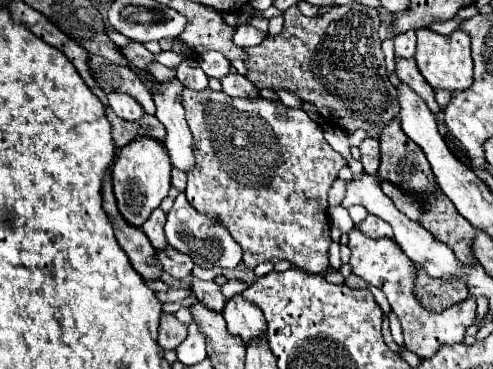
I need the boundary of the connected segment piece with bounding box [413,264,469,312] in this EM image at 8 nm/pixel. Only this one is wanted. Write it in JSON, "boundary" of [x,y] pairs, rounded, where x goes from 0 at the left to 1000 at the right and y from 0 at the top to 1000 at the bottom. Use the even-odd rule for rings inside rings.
{"boundary":[[[842,715],[842,786],[846,813],[874,846],[895,846],[951,802],[947,764],[939,753],[878,753],[854,743],[854,721]]]}

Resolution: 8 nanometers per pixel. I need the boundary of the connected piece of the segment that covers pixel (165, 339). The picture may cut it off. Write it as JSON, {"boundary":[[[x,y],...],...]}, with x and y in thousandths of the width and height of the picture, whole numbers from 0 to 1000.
{"boundary":[[[327,851],[323,873],[323,932],[331,949],[355,949],[379,911],[379,883],[371,883],[355,856]]]}

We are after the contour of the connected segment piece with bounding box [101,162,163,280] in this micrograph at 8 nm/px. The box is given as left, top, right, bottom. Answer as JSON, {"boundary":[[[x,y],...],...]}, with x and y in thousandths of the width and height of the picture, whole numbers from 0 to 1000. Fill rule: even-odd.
{"boundary":[[[225,439],[221,461],[209,482],[205,531],[209,531],[209,569],[213,569],[217,591],[225,596],[233,645],[237,645],[241,667],[249,672],[249,683],[262,694],[270,726],[290,748],[290,759],[327,753],[331,726],[314,705],[314,678],[302,661],[302,650],[294,645],[290,623],[262,612],[237,569],[237,547],[233,547],[233,531],[229,531],[229,504],[225,504],[225,455],[229,455],[229,439]]]}

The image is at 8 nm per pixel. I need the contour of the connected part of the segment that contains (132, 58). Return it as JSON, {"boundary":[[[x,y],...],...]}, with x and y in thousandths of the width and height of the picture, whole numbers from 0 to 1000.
{"boundary":[[[266,114],[258,125],[237,125],[241,141],[274,179],[274,184],[294,184],[302,168],[310,168],[310,146],[302,136],[294,136],[290,119],[278,119],[278,114]]]}

